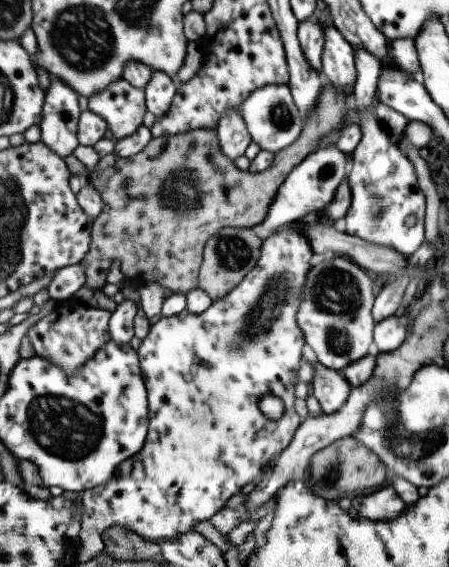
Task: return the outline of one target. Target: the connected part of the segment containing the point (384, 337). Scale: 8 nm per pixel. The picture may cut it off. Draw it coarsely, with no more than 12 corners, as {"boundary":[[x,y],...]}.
{"boundary":[[401,312],[374,323],[375,352],[396,351],[406,336]]}

